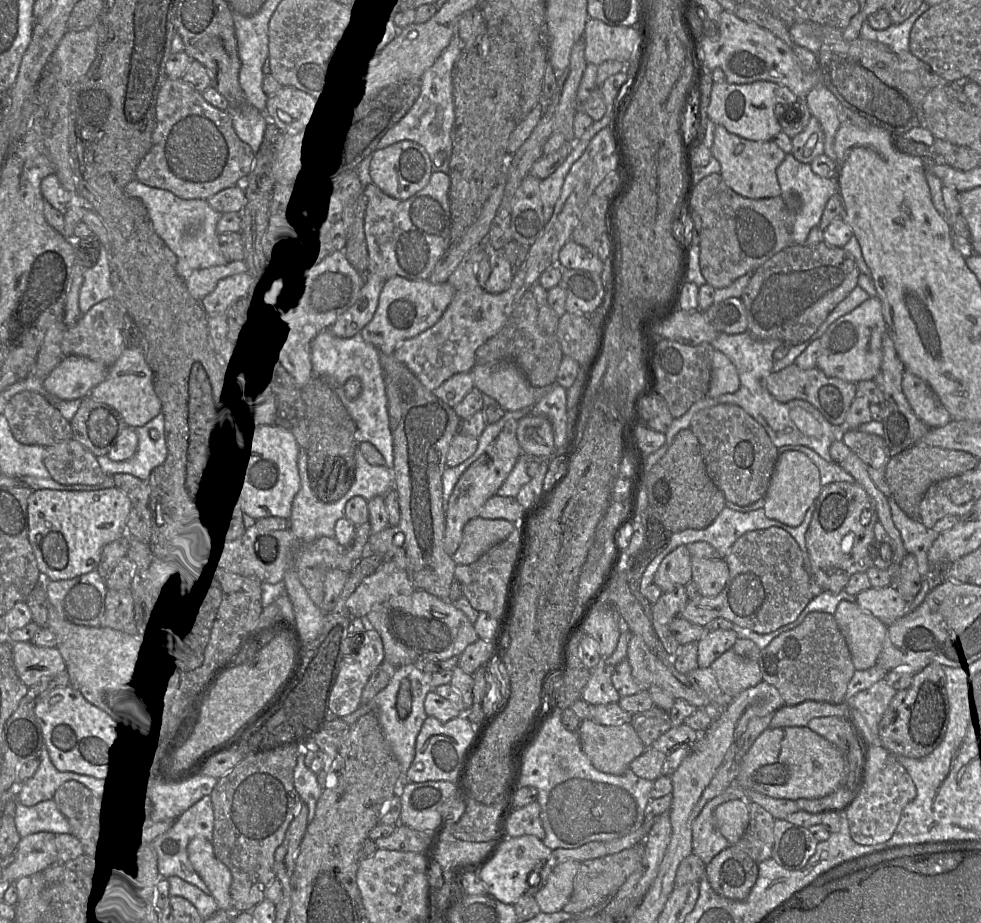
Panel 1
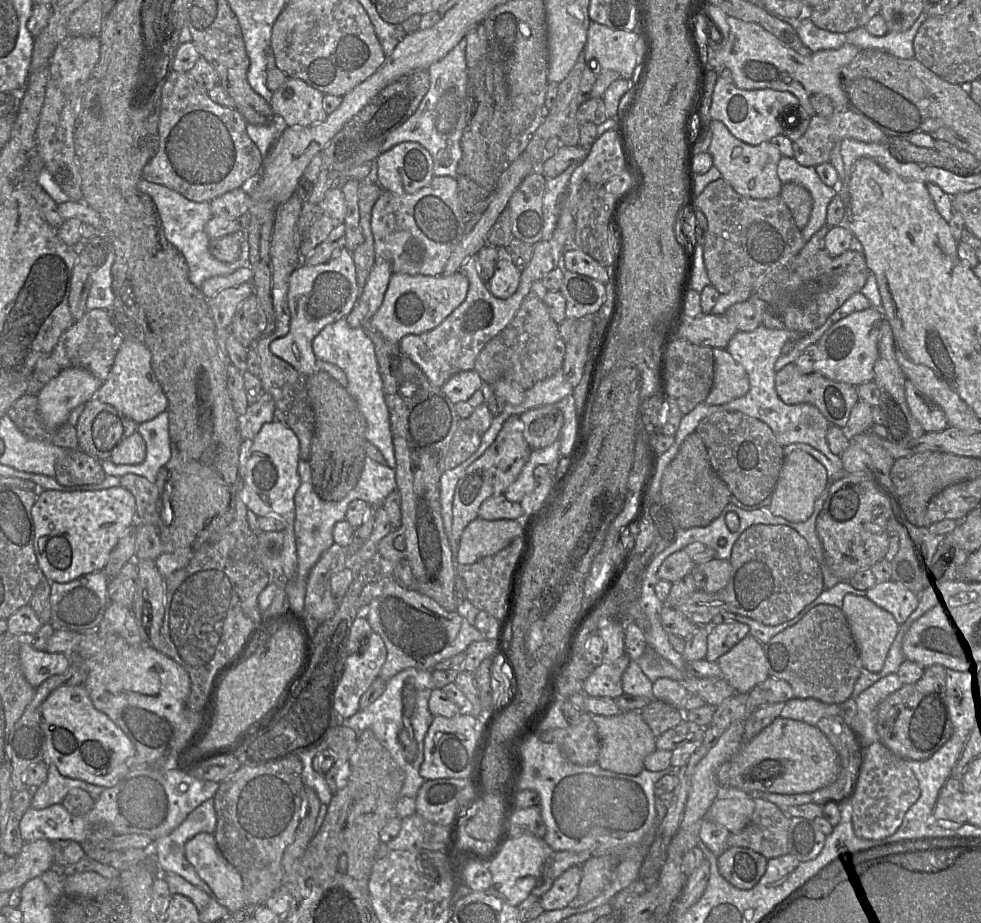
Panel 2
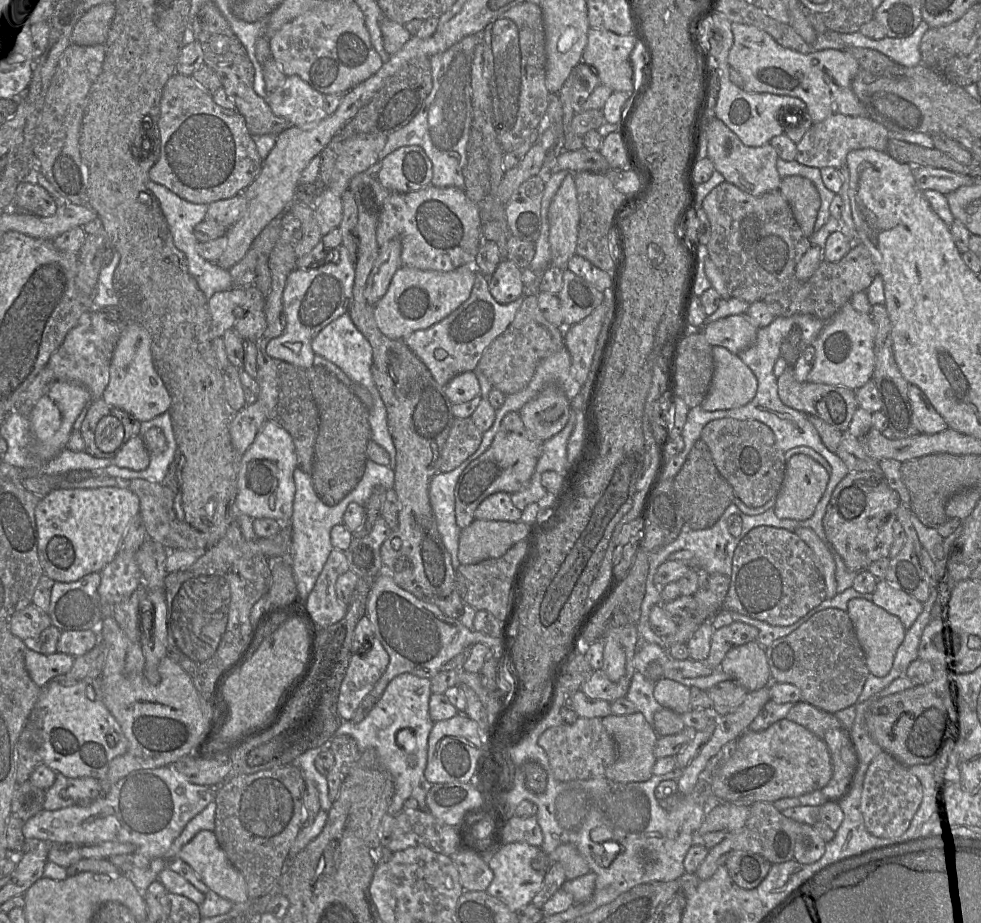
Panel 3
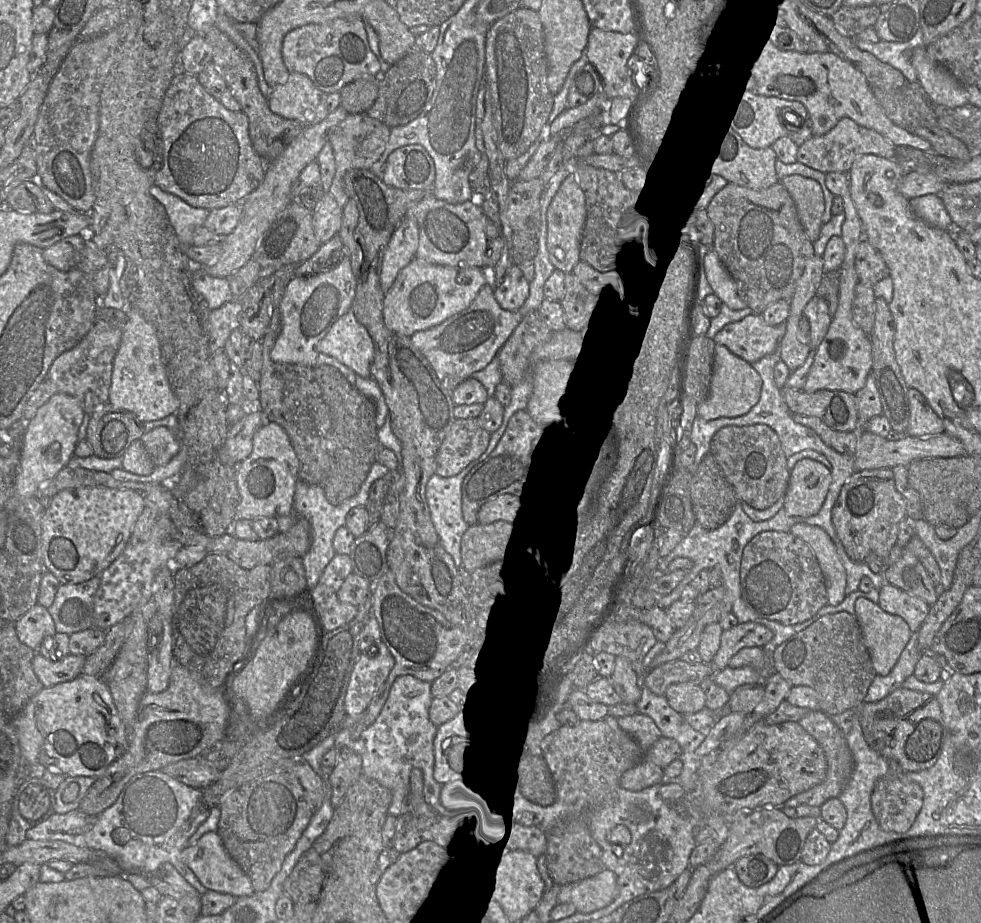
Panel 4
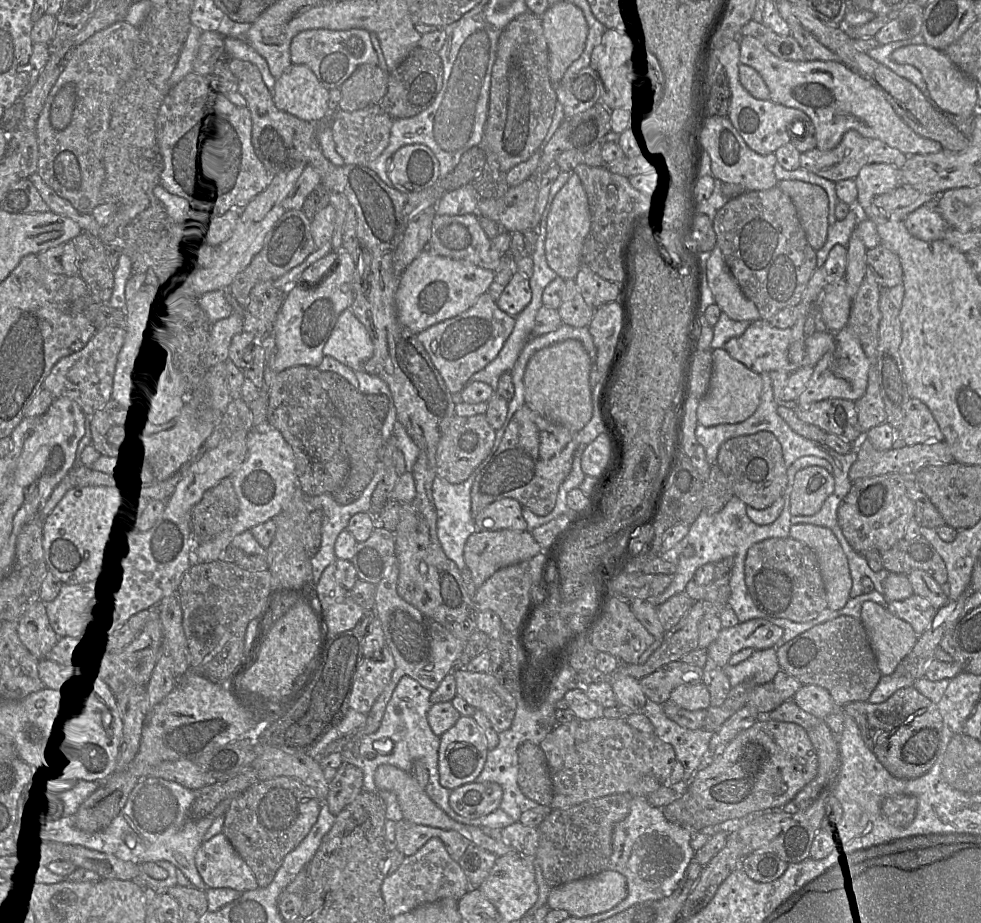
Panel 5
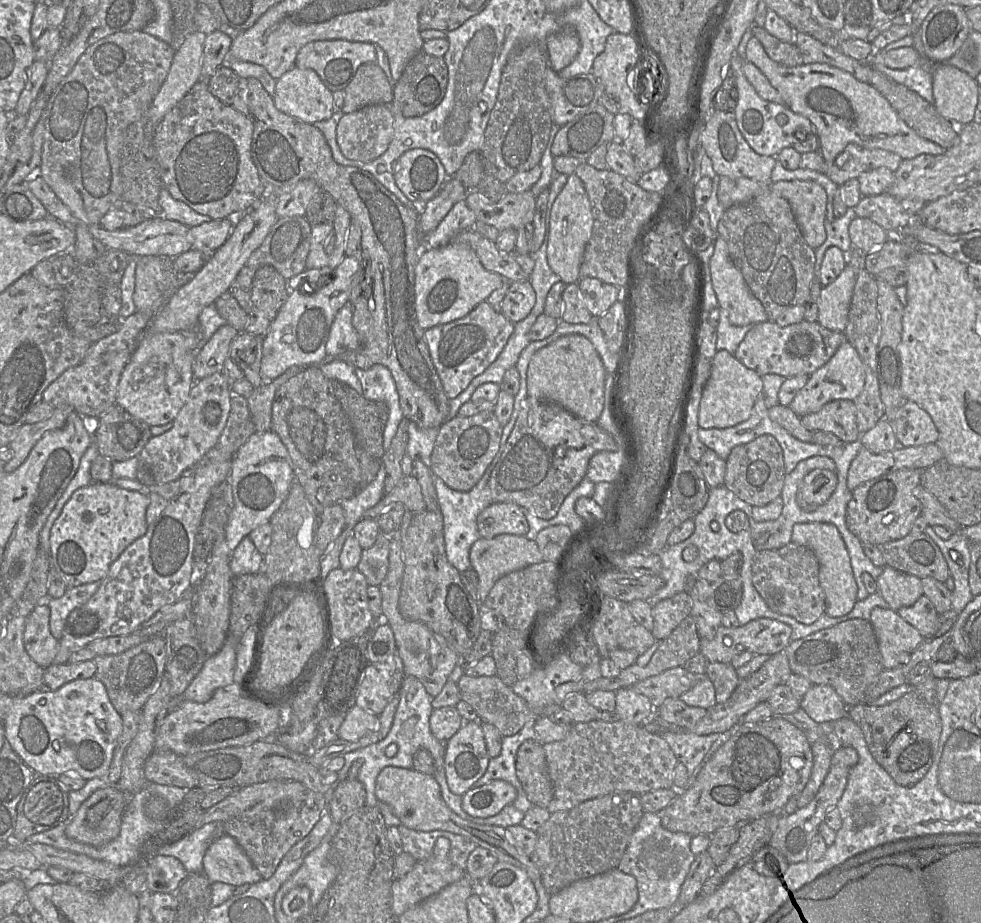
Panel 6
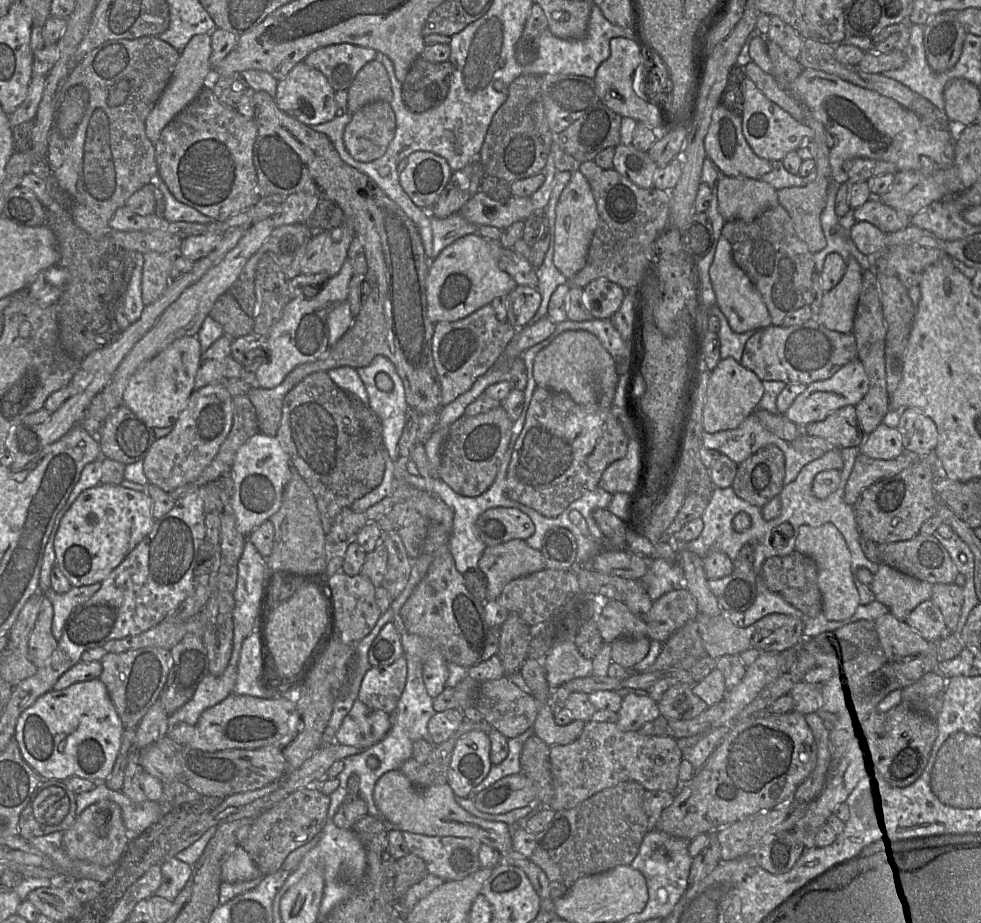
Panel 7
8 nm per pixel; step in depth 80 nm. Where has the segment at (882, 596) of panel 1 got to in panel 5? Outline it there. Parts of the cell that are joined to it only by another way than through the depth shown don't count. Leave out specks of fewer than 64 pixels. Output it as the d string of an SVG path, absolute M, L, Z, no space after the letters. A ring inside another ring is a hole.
M916 594L902 601L888 602L886 608L894 616L909 623L918 637L931 625L938 610L926 598Z

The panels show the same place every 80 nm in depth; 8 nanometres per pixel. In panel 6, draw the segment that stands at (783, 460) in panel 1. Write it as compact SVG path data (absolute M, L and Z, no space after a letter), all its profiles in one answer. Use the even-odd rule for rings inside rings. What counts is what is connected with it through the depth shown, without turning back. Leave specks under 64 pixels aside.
M814 469L803 479L797 492L797 503L805 511L813 511L825 504L837 487L836 473Z

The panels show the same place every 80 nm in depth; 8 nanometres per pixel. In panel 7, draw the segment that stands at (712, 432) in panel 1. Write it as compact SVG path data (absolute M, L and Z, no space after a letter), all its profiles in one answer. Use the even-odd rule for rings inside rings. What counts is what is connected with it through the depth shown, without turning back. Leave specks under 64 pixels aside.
M769 444L738 464L731 488L740 499L753 506L762 508L773 498L779 497L784 487L784 476L784 454L776 445Z

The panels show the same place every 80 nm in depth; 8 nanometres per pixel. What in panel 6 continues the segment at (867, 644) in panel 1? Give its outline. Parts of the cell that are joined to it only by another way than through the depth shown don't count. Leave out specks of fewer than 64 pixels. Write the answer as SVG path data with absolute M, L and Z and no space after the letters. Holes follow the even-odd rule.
M875 607L871 611L869 621L878 640L885 670L900 666L924 639L912 625L891 608Z

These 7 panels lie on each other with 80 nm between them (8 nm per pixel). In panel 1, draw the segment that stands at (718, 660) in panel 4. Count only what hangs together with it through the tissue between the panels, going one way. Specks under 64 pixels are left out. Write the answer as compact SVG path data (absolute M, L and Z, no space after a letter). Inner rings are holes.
M731 629L707 631L697 642L698 666L700 668L710 667L724 652L732 649L738 638L738 634Z

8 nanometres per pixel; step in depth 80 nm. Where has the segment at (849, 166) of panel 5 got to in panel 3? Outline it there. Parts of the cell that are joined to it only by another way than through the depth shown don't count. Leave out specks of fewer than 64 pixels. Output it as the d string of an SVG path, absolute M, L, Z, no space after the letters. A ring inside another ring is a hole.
M834 114L822 122L814 123L805 133L801 141L796 144L797 155L795 161L809 167L819 169L833 167L839 170L846 165L849 152L865 148L886 152L888 142L889 131L867 116Z

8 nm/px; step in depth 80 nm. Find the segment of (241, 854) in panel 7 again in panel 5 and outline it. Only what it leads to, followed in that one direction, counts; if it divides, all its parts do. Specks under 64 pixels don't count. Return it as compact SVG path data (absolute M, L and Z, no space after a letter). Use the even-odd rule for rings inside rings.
M223 833L201 844L195 865L207 888L231 888L240 892L258 888L252 870Z

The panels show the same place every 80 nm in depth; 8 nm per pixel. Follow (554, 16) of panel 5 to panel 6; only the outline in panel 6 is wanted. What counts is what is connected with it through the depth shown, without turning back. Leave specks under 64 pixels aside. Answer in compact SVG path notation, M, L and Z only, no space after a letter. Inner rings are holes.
M558 31L546 39L549 66L560 72L569 66L580 52L580 39L575 31Z

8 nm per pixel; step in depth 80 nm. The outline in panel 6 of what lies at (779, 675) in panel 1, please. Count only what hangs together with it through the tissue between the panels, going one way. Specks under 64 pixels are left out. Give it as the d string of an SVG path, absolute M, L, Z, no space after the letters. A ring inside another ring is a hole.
M848 619L792 641L784 653L792 673L807 678L813 685L833 687L848 707L864 702L868 688L883 670L875 631L870 621L863 619Z

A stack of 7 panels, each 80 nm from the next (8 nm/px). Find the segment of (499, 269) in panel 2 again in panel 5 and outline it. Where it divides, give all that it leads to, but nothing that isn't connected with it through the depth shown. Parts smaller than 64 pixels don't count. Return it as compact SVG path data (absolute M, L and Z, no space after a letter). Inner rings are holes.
M515 271L497 300L497 305L502 311L516 317L530 303L531 298L529 279Z

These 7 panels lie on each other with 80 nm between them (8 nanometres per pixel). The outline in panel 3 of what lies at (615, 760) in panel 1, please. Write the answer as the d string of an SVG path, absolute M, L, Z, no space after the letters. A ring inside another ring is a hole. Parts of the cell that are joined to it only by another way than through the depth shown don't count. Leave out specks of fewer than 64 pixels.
M641 712L628 715L609 715L602 718L602 724L617 746L617 760L607 768L605 776L620 783L645 782L653 776L657 760L654 748L658 735Z

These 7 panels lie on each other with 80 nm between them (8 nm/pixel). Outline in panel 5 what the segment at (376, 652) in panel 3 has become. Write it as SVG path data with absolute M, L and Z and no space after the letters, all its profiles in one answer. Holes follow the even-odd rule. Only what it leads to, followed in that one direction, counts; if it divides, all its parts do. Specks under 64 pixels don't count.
M386 646L381 654L381 660L364 658L358 667L349 698L350 709L367 714L390 682L395 661Z

